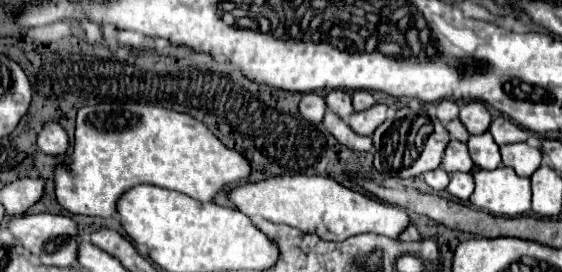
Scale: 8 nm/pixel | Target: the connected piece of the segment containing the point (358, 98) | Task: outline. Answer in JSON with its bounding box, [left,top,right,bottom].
[352,90,376,110]

